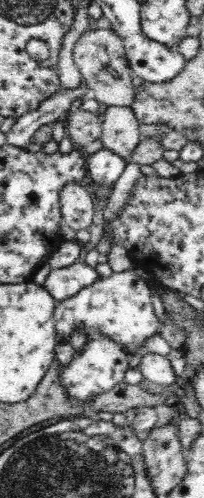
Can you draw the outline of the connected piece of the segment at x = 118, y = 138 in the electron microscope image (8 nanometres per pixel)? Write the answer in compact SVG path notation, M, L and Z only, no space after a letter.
M104 107L102 111L102 148L131 163L133 150L141 141L140 121L127 107Z

